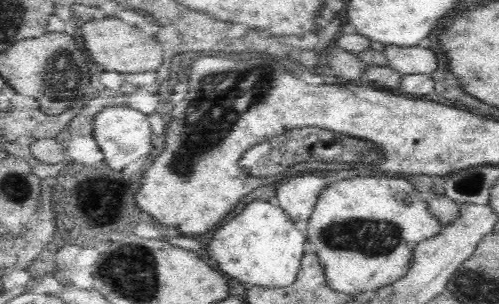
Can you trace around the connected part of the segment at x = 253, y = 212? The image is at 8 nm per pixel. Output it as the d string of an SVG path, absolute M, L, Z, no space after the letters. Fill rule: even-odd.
M267 201L249 203L235 219L215 231L209 251L218 259L217 269L250 286L287 287L295 283L305 253L307 235L297 229L295 222L281 206Z

